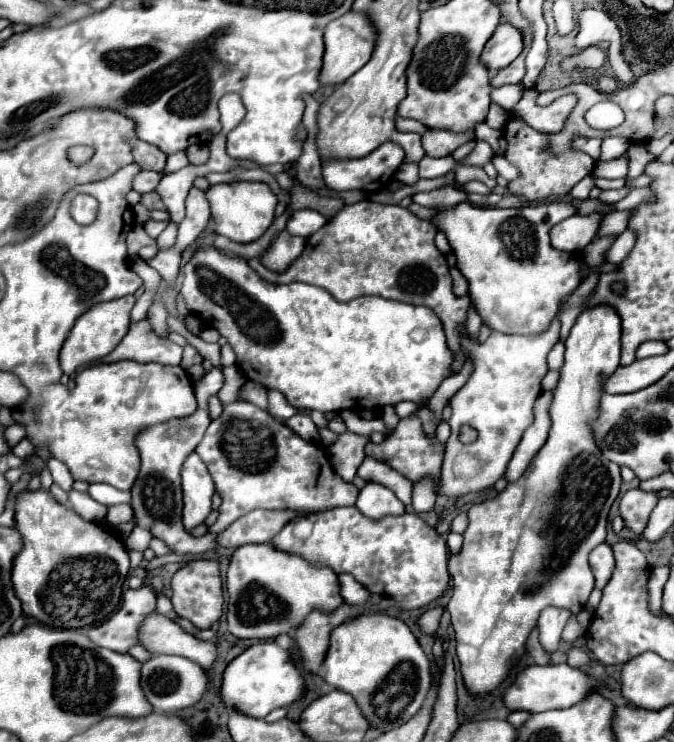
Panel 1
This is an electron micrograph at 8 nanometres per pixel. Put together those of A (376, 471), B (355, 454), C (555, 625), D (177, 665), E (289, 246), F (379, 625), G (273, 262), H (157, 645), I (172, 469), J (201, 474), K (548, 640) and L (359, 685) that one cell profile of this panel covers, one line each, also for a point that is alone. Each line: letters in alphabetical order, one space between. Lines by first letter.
A
B
C K
D
E G
F L
H
I
J

